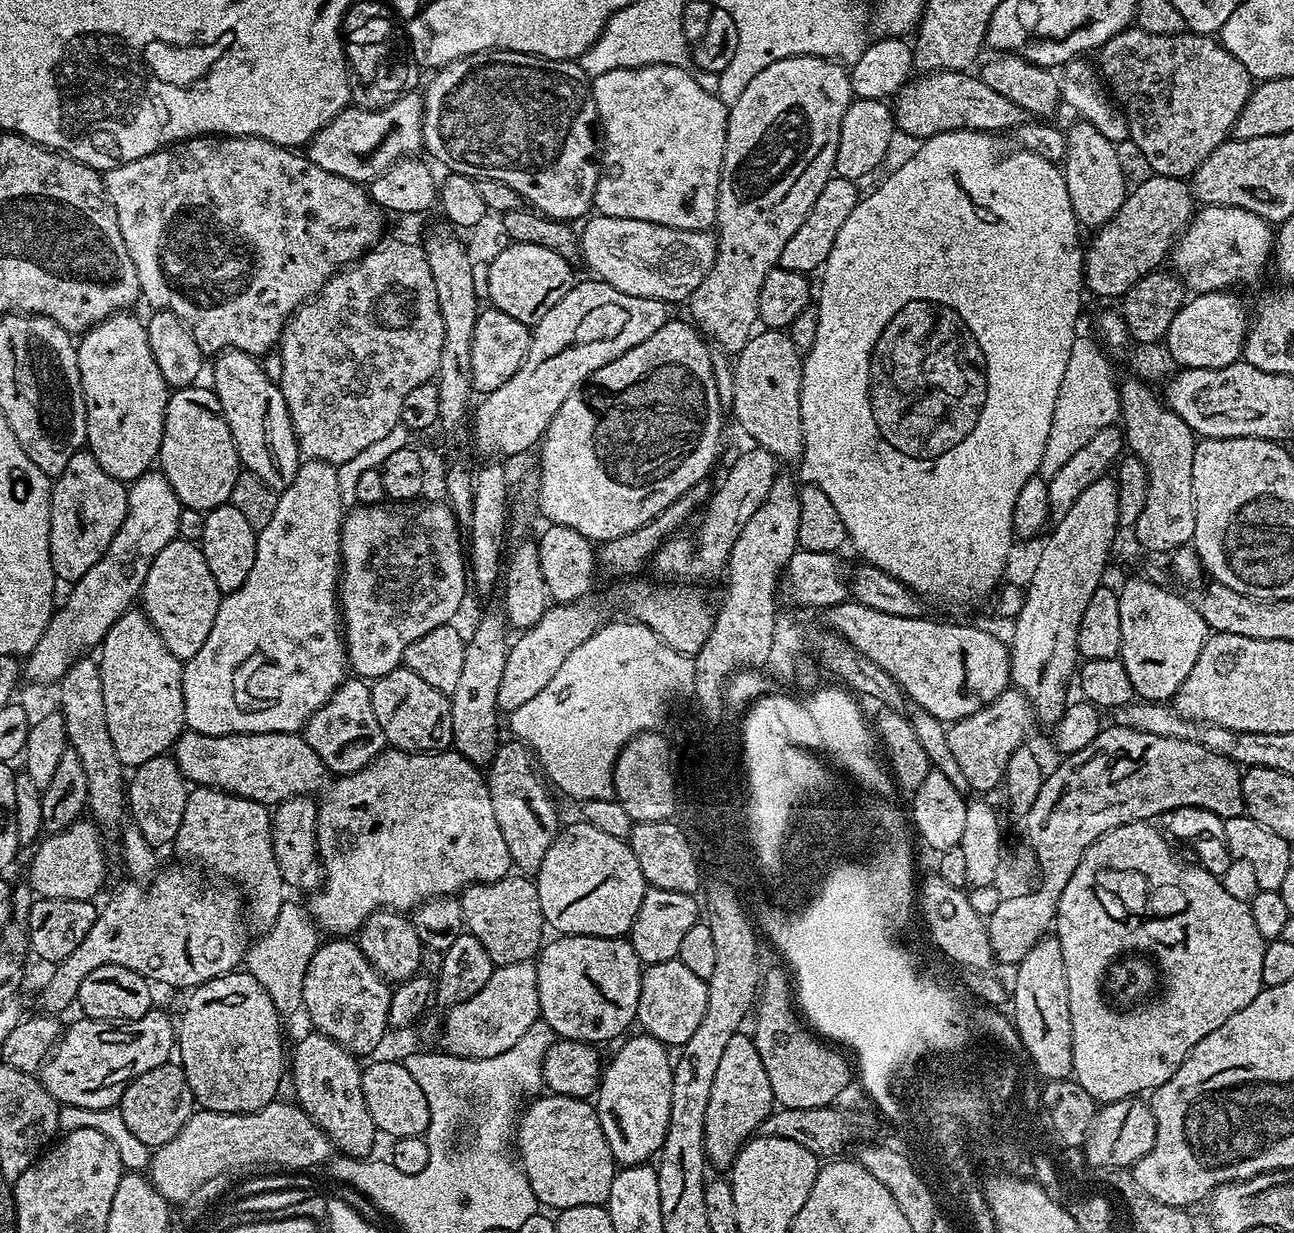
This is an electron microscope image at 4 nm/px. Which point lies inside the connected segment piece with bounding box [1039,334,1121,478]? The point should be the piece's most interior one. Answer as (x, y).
(1088, 400)

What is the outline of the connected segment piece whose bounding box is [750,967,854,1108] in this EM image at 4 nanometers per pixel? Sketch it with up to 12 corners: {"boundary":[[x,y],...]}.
{"boundary":[[783,967],[750,1029],[781,1108],[826,1108],[854,1080],[798,1015]]}

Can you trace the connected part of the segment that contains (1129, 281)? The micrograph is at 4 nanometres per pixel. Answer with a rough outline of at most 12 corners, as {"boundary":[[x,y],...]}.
{"boundary":[[1148,177],[1087,241],[1084,283],[1126,290],[1191,222],[1187,179]]}

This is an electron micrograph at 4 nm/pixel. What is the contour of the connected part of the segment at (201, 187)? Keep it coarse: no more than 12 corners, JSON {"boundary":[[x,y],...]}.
{"boundary":[[257,136],[103,173],[143,303],[264,358],[381,243],[361,185]]}

